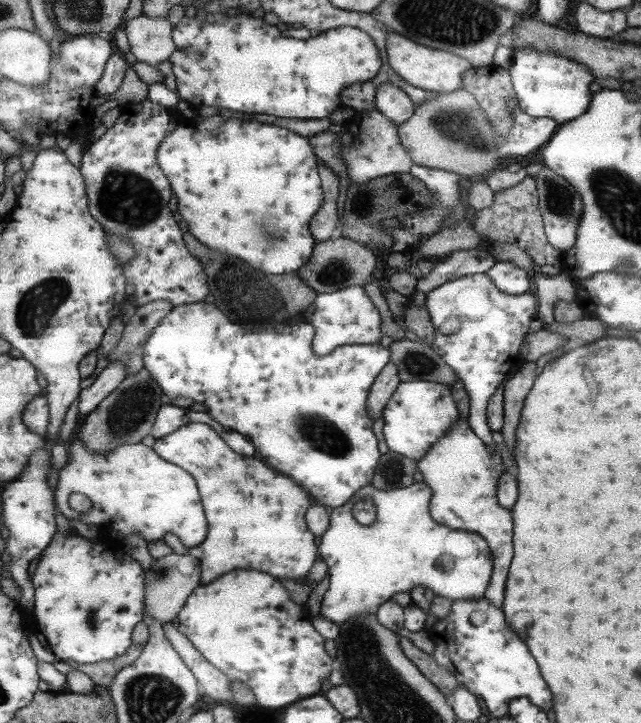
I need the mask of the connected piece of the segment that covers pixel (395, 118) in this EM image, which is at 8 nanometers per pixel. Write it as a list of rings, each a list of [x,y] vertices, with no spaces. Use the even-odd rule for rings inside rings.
[[[380,84],[374,101],[385,118],[398,126],[405,124],[416,109],[416,104],[409,95],[394,84]]]

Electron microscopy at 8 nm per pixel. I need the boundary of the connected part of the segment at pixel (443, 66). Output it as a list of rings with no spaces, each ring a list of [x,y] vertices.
[[[394,31],[388,32],[386,37],[386,59],[390,66],[401,75],[406,82],[422,90],[434,93],[450,93],[462,89],[465,82],[465,72],[473,67],[473,63],[468,62],[455,54],[450,54],[445,50],[436,50],[433,47],[416,44]]]

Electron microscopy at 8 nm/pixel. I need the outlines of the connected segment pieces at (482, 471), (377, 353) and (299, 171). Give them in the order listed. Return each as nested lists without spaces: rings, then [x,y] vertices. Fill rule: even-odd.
[[[461,416],[443,438],[430,446],[430,451],[417,462],[424,482],[433,490],[429,512],[444,526],[454,530],[474,531],[489,543],[493,553],[494,570],[484,594],[491,606],[502,609],[508,566],[512,560],[512,514],[497,501],[498,480],[507,469],[502,463],[500,449],[490,451],[472,432],[469,422]]]
[[[205,301],[194,304],[184,304],[173,307],[172,311],[165,316],[161,324],[153,330],[152,336],[146,341],[145,346],[145,367],[148,374],[161,386],[163,394],[166,396],[180,396],[181,398],[192,398],[196,407],[205,410],[218,424],[246,435],[254,443],[257,450],[257,457],[262,456],[264,462],[270,462],[276,470],[282,470],[282,474],[290,474],[291,479],[296,479],[314,497],[316,504],[324,505],[327,508],[338,508],[346,505],[352,500],[354,493],[364,489],[373,482],[378,465],[381,462],[380,452],[378,452],[378,440],[372,432],[372,420],[368,414],[369,393],[377,376],[382,369],[392,360],[390,347],[384,347],[380,343],[374,344],[344,344],[326,354],[318,356],[314,354],[313,338],[316,336],[316,327],[313,323],[302,323],[299,326],[286,326],[286,328],[266,328],[266,330],[256,330],[248,332],[238,326],[238,323],[230,321],[230,314],[220,310],[218,306]]]
[[[199,115],[194,120],[181,120],[179,126],[171,131],[170,135],[165,137],[158,148],[158,162],[161,166],[162,173],[166,174],[174,190],[174,196],[178,198],[178,213],[189,230],[200,240],[206,242],[206,246],[210,246],[212,250],[218,250],[221,254],[232,254],[238,258],[244,258],[244,262],[252,264],[258,270],[270,272],[272,275],[281,275],[288,272],[294,272],[309,262],[313,255],[313,250],[317,246],[316,239],[310,232],[310,221],[316,212],[320,210],[323,202],[323,191],[321,188],[321,178],[318,176],[318,158],[312,150],[312,146],[308,144],[308,140],[290,130],[278,128],[278,126],[268,126],[268,124],[260,124],[260,122],[240,122],[240,120],[232,120],[232,118],[222,118],[222,116],[214,115],[210,118],[204,118]]]

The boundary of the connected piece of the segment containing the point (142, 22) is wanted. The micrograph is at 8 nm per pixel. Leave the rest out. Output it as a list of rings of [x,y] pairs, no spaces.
[[[140,15],[126,23],[125,31],[130,52],[136,56],[137,62],[157,67],[176,51],[172,38],[173,26],[166,17]]]

